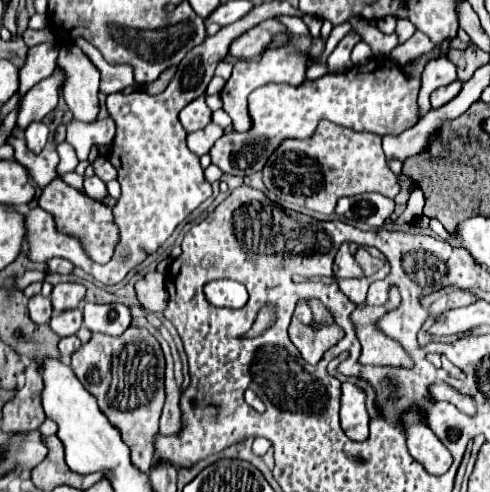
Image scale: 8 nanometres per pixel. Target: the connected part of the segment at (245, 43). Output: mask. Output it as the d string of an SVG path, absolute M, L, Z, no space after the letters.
M263 21L263 25L257 25L255 29L251 29L251 33L245 33L243 37L239 37L239 41L235 41L235 45L231 45L229 55L237 57L237 59L261 57L277 33L289 35L287 27L281 21Z

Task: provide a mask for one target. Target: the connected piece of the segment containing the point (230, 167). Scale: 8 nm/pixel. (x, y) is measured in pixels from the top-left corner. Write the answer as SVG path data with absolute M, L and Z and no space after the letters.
M371 57L363 67L351 67L345 73L327 73L319 81L307 79L299 87L265 85L249 97L251 129L247 133L225 133L209 155L223 173L247 177L265 167L265 161L281 141L313 137L323 119L353 131L399 135L419 121L419 87L421 79L407 75L389 57Z

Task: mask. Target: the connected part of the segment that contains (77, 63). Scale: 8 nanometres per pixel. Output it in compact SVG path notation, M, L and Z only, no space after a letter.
M63 45L59 49L57 67L65 75L61 93L75 119L93 123L99 113L99 69L77 45Z

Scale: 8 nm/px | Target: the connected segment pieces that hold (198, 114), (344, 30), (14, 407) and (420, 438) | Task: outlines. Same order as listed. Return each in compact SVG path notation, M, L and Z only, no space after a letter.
M205 95L197 97L195 101L191 101L191 103L181 111L179 119L181 119L181 125L185 127L187 133L205 129L205 127L211 123L211 109L209 109L207 103L205 103Z
M348 22L337 25L337 27L331 31L329 39L327 39L327 47L325 47L325 53L319 57L319 61L327 61L327 55L329 55L329 53L335 49L335 45L337 45L337 43L339 43L339 41L351 30L351 25Z
M33 361L29 367L25 367L25 385L3 407L1 429L5 433L27 433L31 429L39 429L39 425L45 421L41 391L43 377L39 373L39 365Z
M409 411L405 415L405 427L407 427L407 447L415 461L419 461L431 475L443 475L453 463L451 453L447 447L433 435L431 429L427 429L415 411Z

